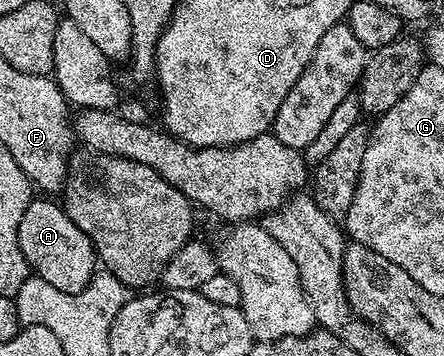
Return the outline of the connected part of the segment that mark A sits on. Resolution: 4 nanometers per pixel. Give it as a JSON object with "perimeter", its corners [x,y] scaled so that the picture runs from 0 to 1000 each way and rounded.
{"perimeter":[[[70,556],[63,587],[54,587],[54,610],[45,610],[45,711],[54,711],[59,742],[83,781],[108,789],[108,801],[135,812],[135,823],[180,823],[216,770],[212,691],[128,567],[110,570],[104,559],[110,556]]]}

